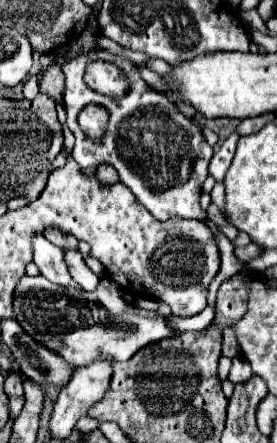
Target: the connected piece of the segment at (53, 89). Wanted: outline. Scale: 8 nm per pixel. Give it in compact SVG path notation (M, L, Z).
M51 65L47 71L43 71L43 81L41 81L39 87L41 87L43 93L47 93L49 97L53 97L55 101L61 101L61 97L63 97L63 87L65 87L61 67Z

